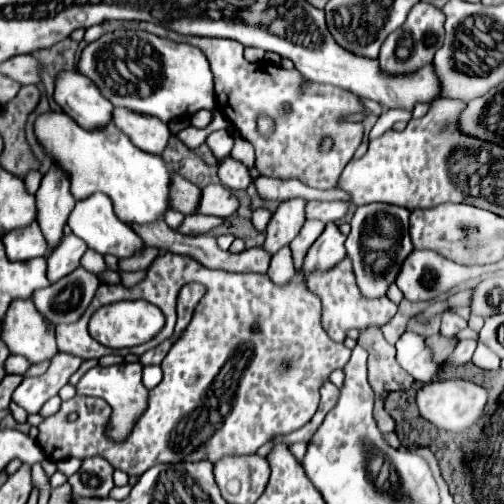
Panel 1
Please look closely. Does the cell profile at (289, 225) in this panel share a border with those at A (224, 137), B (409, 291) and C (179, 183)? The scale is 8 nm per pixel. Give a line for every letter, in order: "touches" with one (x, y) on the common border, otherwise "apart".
A: apart
B: apart
C: apart

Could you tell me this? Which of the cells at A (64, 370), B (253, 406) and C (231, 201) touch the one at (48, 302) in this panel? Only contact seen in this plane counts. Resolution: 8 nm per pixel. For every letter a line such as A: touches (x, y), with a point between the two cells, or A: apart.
A: apart
B: touches (84, 310)
C: apart

